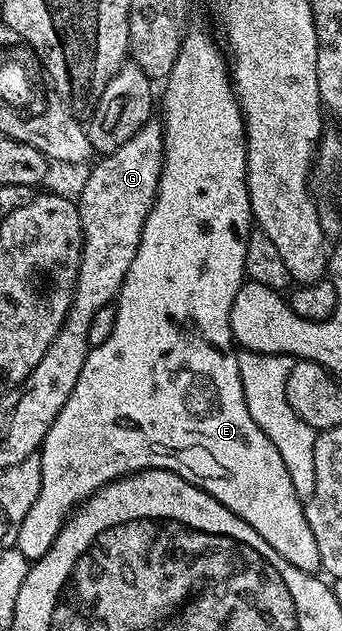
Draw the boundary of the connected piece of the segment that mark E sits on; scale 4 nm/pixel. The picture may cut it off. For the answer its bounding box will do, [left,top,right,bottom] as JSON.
[17,34,322,573]

